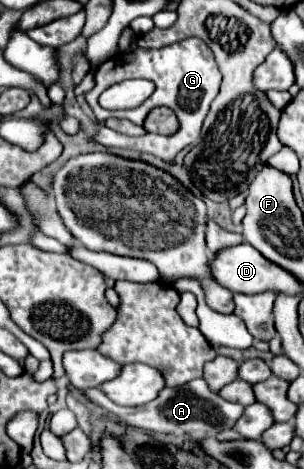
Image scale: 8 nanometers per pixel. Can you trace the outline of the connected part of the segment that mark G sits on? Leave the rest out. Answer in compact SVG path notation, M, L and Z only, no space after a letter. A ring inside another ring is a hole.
M184 39L180 43L174 43L174 45L168 45L168 47L162 47L162 49L154 49L154 51L142 51L142 49L132 49L128 53L122 53L119 51L119 55L112 57L102 63L96 71L96 85L92 91L86 93L86 101L88 105L92 107L94 115L98 121L104 121L108 117L124 117L124 119L130 119L132 123L136 125L142 125L148 111L158 107L158 105L164 105L164 107L170 107L178 121L180 121L180 127L174 135L142 135L142 137L124 137L104 125L98 125L98 131L96 135L92 137L92 141L104 145L104 147L116 147L116 149L134 149L138 153L150 153L158 159L162 159L164 163L172 165L176 155L186 147L190 145L202 131L202 123L206 119L206 113L208 113L208 107L210 103L214 101L214 97L218 95L218 89L220 89L220 81L222 81L222 75L218 71L218 65L214 61L214 55L212 51L206 47L206 43L202 43L200 39ZM143 78L152 79L156 83L156 91L152 93L152 97L148 97L140 107L136 109L126 110L108 110L100 107L98 103L98 97L102 91L108 89L111 85L118 83L118 81L124 81L124 79Z

